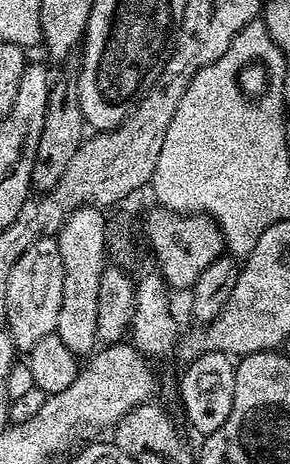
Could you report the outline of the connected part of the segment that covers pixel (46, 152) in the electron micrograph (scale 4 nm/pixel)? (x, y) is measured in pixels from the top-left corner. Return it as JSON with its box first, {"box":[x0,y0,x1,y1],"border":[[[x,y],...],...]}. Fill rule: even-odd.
{"box":[29,61,87,191],"border":[[[76,61],[64,63],[63,69],[69,73],[69,78],[61,78],[49,87],[49,99],[43,116],[43,132],[39,132],[39,144],[35,148],[35,160],[31,168],[29,185],[34,191],[50,190],[59,182],[63,172],[67,172],[67,164],[71,164],[71,156],[75,156],[77,149],[87,137],[87,123],[77,95],[76,75],[79,66]]]}

